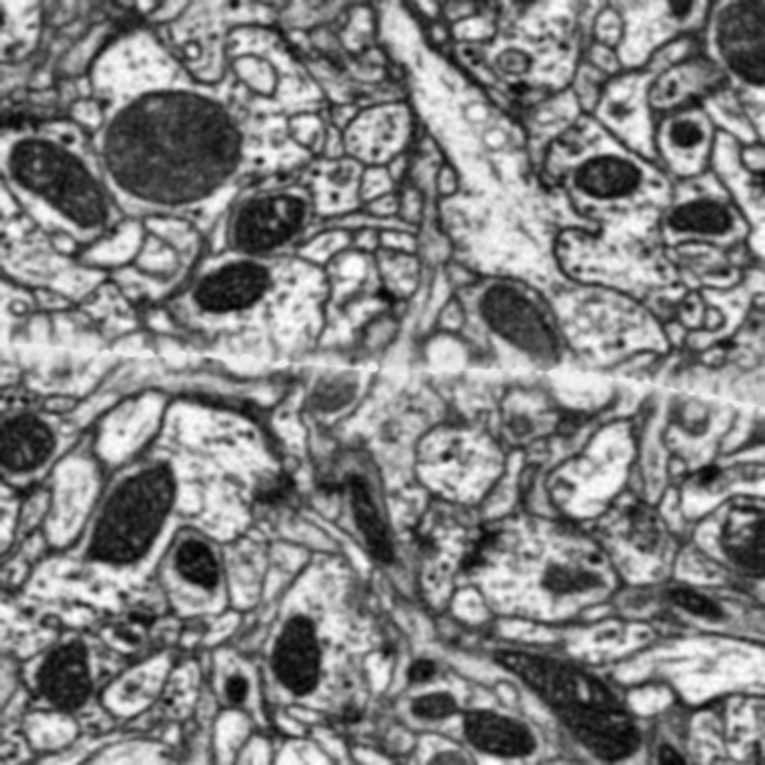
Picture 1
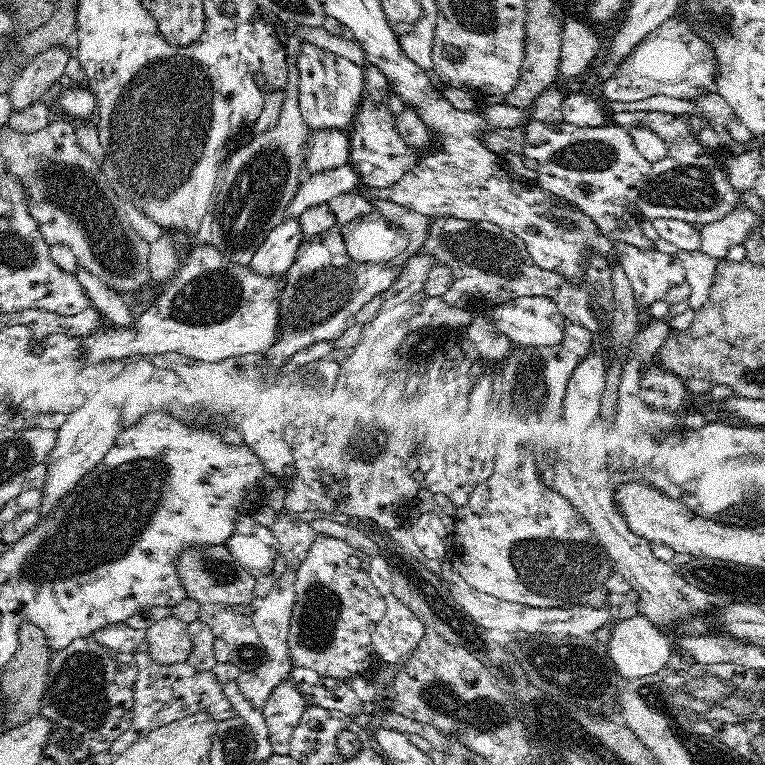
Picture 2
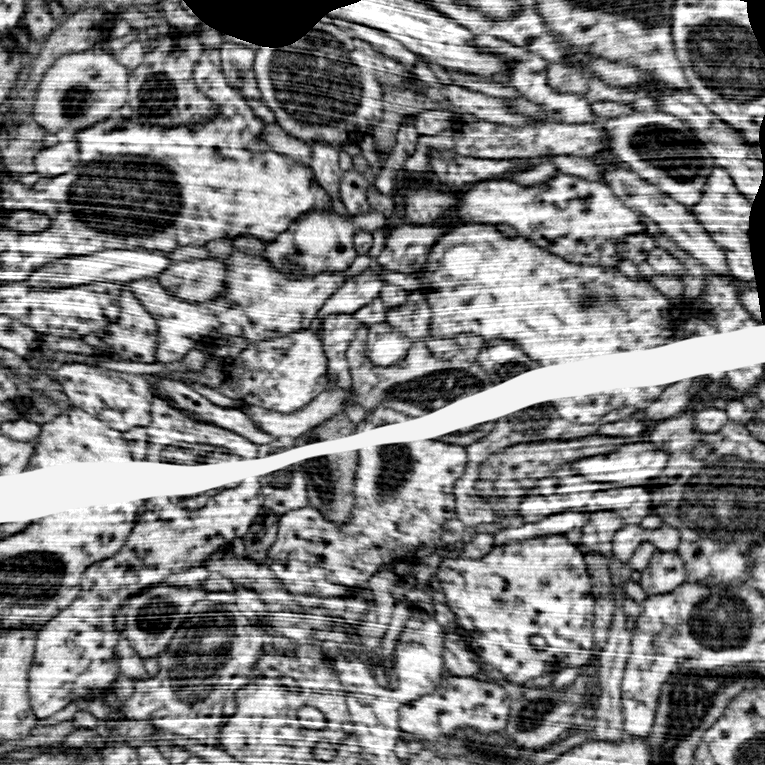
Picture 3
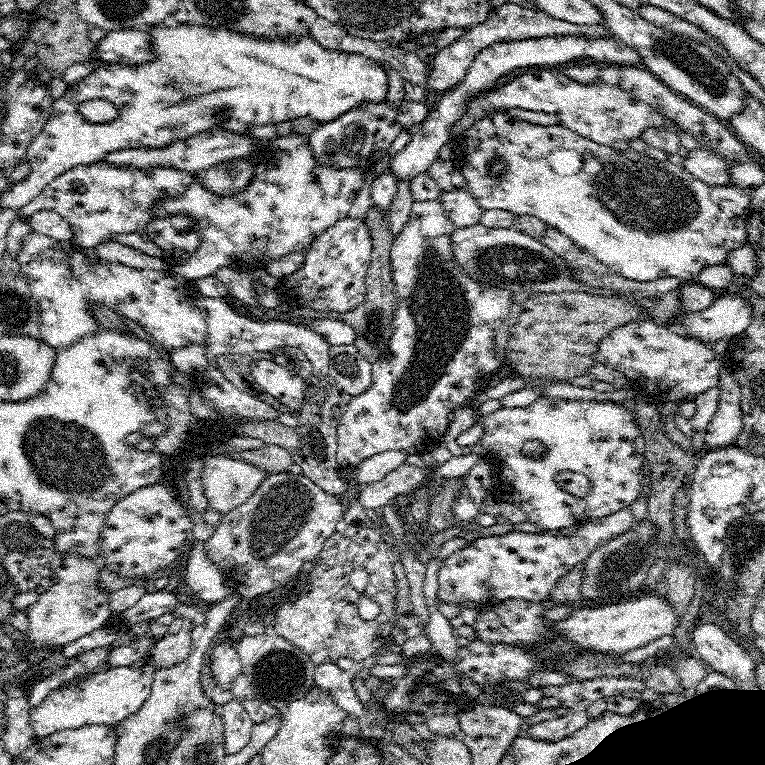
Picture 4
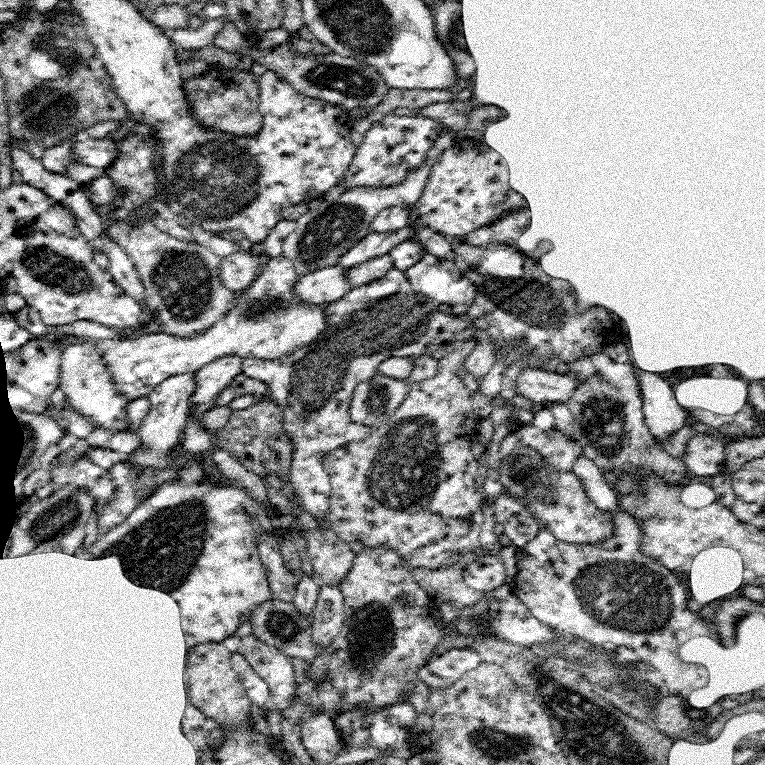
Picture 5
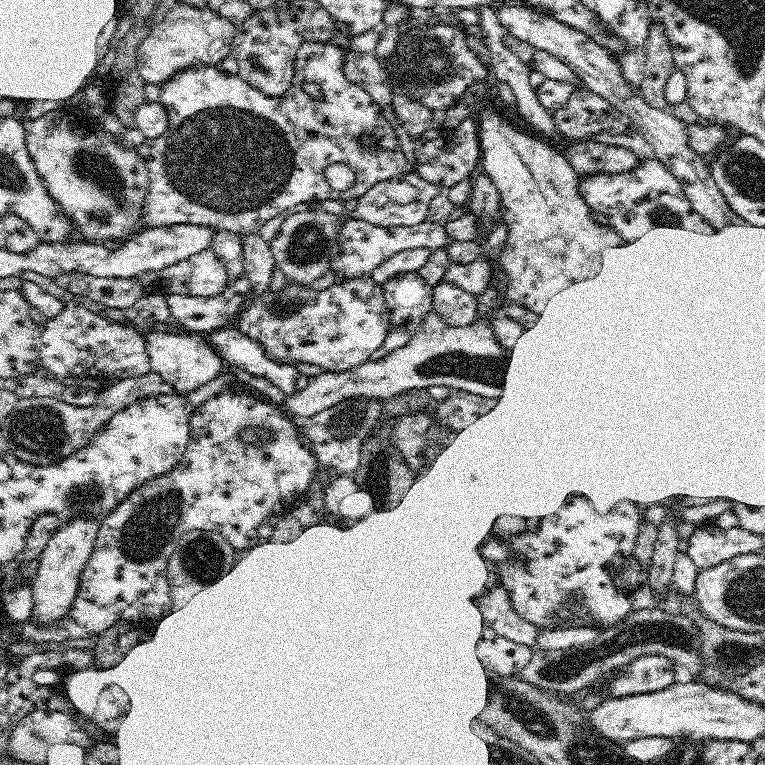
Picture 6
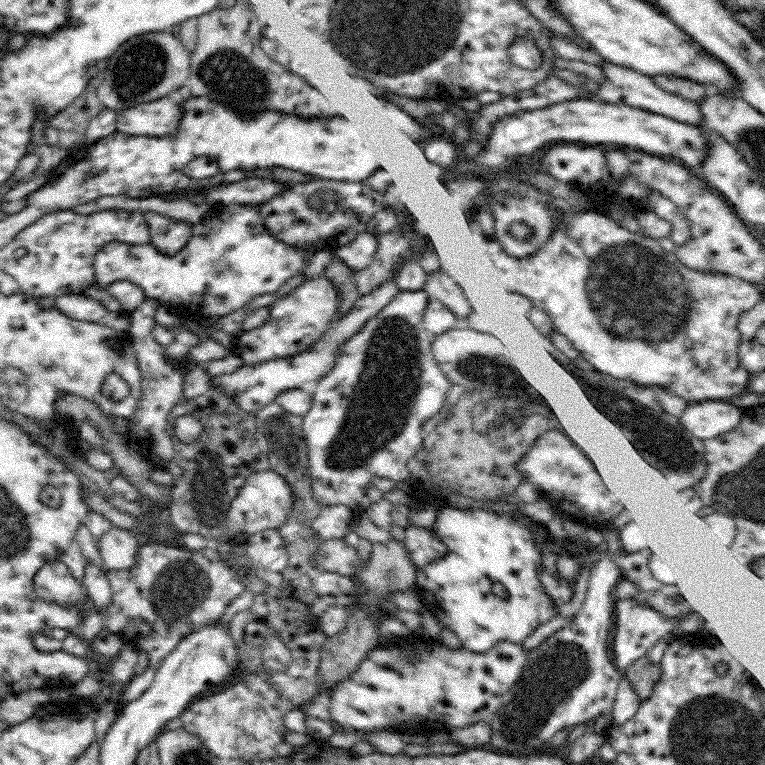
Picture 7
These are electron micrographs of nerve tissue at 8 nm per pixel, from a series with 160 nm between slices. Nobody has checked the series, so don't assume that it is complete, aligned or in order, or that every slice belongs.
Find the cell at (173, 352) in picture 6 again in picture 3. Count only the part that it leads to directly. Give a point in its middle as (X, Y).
(116, 399)

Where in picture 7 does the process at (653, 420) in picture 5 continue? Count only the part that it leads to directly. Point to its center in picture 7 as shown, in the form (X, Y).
(462, 596)

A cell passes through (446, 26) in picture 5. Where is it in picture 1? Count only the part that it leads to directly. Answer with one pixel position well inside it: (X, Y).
(477, 28)

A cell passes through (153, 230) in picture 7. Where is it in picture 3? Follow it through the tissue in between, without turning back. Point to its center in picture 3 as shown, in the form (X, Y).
(195, 282)

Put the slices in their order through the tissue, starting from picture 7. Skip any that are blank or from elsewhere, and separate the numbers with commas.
7, 4, 3, 6, 1, 2, 5

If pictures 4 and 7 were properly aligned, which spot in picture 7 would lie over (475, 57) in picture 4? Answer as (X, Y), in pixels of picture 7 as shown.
(503, 113)

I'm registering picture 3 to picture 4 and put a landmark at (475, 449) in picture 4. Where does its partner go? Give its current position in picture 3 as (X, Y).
(435, 594)

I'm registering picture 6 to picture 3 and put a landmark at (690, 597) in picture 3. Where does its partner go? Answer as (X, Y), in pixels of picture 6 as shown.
(735, 578)

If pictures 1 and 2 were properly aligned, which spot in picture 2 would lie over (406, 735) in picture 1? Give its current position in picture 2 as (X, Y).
(419, 714)

